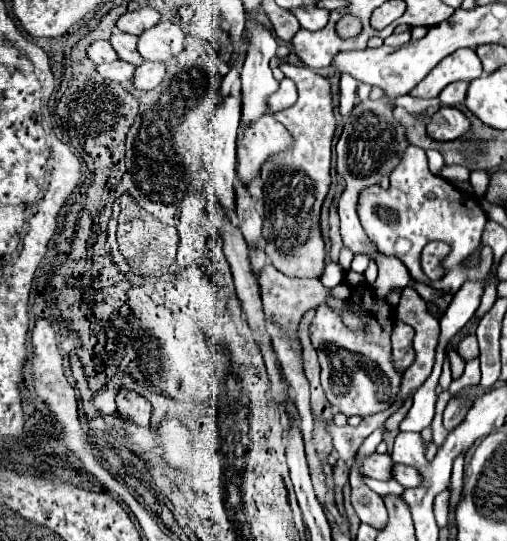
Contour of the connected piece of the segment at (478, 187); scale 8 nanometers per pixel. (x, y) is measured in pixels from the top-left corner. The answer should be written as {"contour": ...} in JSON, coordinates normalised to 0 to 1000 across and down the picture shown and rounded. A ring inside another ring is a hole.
{"contour":[[[937,314],[927,322],[925,336],[941,364],[953,366],[964,344],[964,325],[957,314]]]}

